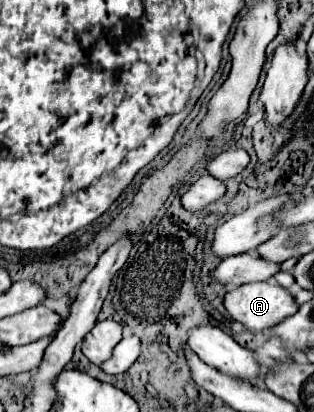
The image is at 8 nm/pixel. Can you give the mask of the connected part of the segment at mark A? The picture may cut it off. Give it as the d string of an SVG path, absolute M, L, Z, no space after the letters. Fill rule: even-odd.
M272 281L248 283L248 285L240 285L232 291L228 291L224 295L224 307L234 321L242 323L250 331L268 331L298 311L296 303L292 303L292 295L284 287L280 287Z

